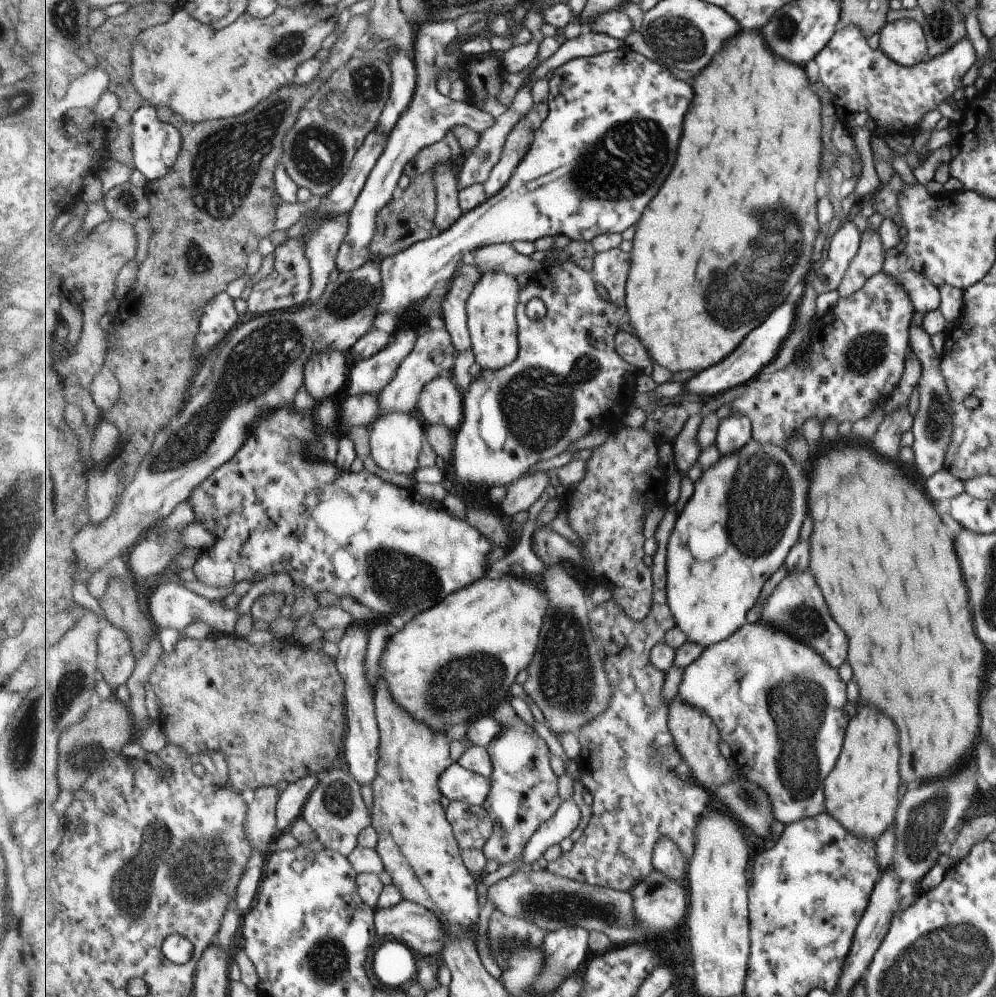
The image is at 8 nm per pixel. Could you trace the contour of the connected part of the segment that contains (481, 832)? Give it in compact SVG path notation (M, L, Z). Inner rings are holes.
M450 801L446 811L461 849L483 851L495 832L494 819L486 807L463 801Z

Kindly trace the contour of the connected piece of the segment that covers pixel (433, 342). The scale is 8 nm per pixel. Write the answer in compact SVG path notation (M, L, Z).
M447 328L429 331L418 336L414 352L403 361L391 384L381 392L380 407L382 412L379 417L393 411L415 413L413 408L418 406L423 389L436 378L445 374L449 375L453 370L453 366L455 366L455 360L457 360L457 350L452 341L451 333Z

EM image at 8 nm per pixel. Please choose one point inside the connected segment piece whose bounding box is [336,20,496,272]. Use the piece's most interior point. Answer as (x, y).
(430, 116)

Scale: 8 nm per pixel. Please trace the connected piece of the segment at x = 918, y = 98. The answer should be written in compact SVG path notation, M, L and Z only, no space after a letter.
M839 25L827 44L812 58L817 65L817 76L823 86L833 94L832 102L835 106L836 120L844 125L847 132L852 132L855 126L864 126L873 132L878 128L880 136L886 136L892 132L903 133L917 130L917 126L923 119L923 115L930 110L935 110L943 100L951 97L951 94L959 88L963 88L961 78L974 63L975 53L973 46L963 37L942 53L935 57L925 58L913 66L904 67L893 62L882 50L877 47L872 50L867 44L867 38L862 30L855 25Z

